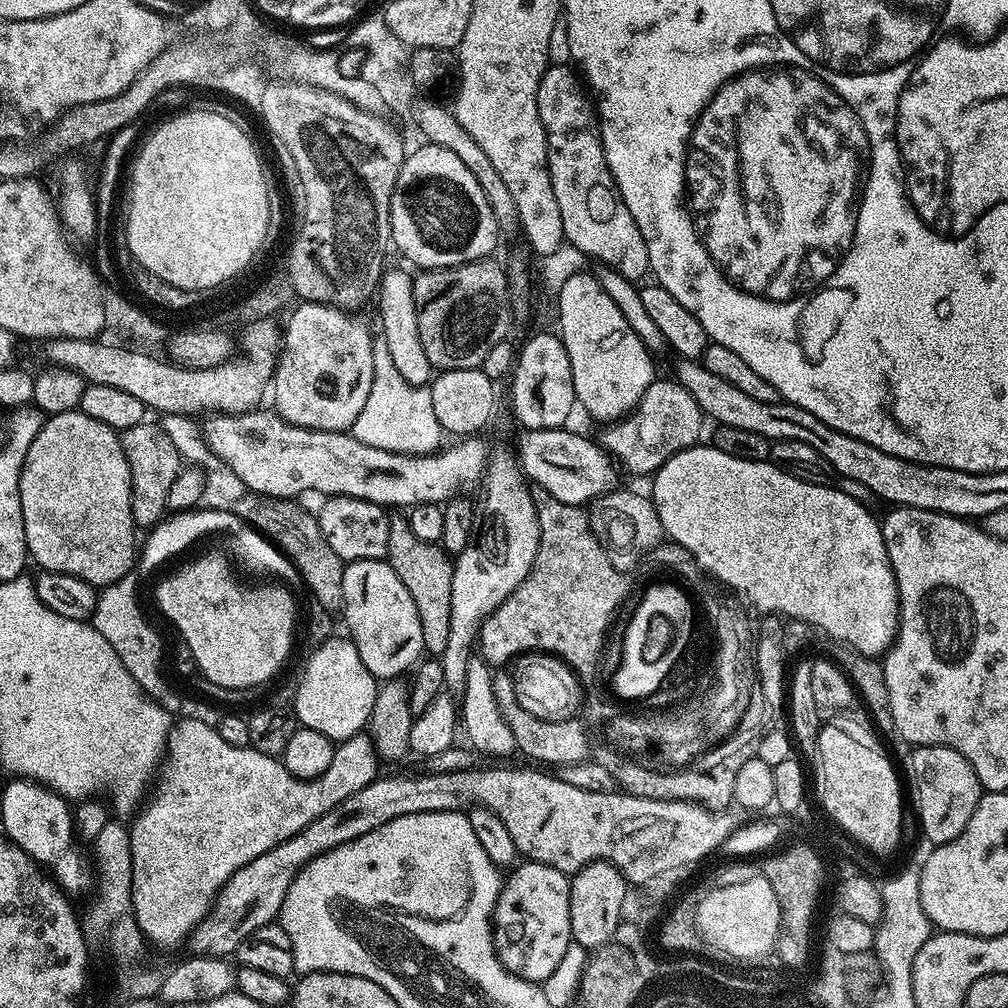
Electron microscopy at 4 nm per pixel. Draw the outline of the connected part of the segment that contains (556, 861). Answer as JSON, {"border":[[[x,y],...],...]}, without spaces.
{"border":[[[477,767],[466,770],[458,770],[452,773],[434,773],[429,770],[422,772],[412,772],[409,776],[384,776],[377,775],[366,786],[362,786],[362,790],[358,790],[358,794],[350,794],[350,798],[346,798],[342,802],[338,802],[338,806],[334,806],[330,810],[326,810],[326,814],[322,814],[318,818],[314,818],[314,822],[310,822],[310,826],[306,826],[302,830],[298,830],[298,834],[294,834],[286,842],[282,842],[278,846],[274,846],[270,850],[266,850],[266,854],[258,854],[258,858],[254,858],[254,862],[250,862],[246,866],[239,868],[233,874],[216,898],[215,905],[209,912],[207,919],[203,920],[197,926],[195,932],[190,937],[191,951],[197,956],[219,956],[221,958],[231,957],[238,950],[238,946],[242,946],[242,942],[246,942],[246,938],[250,938],[250,934],[254,934],[254,930],[258,930],[262,926],[273,923],[279,917],[282,910],[282,902],[286,902],[286,894],[290,890],[290,886],[294,882],[296,875],[309,864],[316,856],[326,854],[330,850],[334,850],[338,846],[342,846],[346,842],[354,842],[354,838],[362,838],[362,834],[370,834],[370,830],[378,830],[378,826],[382,826],[386,822],[390,822],[394,818],[402,818],[406,814],[422,814],[423,812],[464,812],[469,808],[485,808],[494,814],[498,814],[498,818],[502,818],[502,822],[506,826],[506,830],[510,830],[510,838],[514,838],[514,846],[517,853],[525,861],[533,864],[545,864],[546,866],[554,866],[554,870],[565,874],[575,874],[578,870],[582,870],[588,864],[595,864],[598,860],[605,860],[608,864],[613,864],[616,869],[624,876],[629,885],[632,886],[648,886],[658,878],[660,874],[666,870],[673,869],[674,866],[686,866],[687,864],[699,865],[699,860],[703,856],[708,856],[712,851],[719,849],[721,844],[726,842],[727,838],[738,827],[738,820],[732,813],[732,810],[717,810],[708,808],[707,805],[701,804],[694,800],[655,800],[654,798],[642,798],[641,796],[629,796],[623,790],[617,790],[612,793],[591,793],[590,790],[579,789],[570,783],[561,779],[559,775],[547,776],[547,771],[536,770],[534,772],[530,768],[485,768]]]}

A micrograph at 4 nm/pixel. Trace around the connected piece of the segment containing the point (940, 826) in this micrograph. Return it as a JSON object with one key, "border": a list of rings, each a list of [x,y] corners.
{"border":[[[922,744],[909,752],[912,753],[908,756],[908,765],[902,768],[902,772],[906,777],[907,795],[910,800],[912,795],[912,800],[916,803],[920,828],[924,831],[925,838],[932,846],[958,838],[958,834],[966,830],[966,822],[970,822],[970,814],[974,814],[974,806],[978,806],[982,795],[974,766],[970,766],[970,762],[962,758],[958,750],[950,750],[946,746]]]}

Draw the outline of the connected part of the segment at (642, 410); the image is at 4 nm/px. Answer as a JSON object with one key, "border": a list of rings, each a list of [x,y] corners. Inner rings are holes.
{"border":[[[657,378],[627,416],[609,423],[599,443],[621,469],[636,476],[651,477],[674,454],[693,447],[706,425],[698,402],[675,379]],[[624,467],[624,468],[623,468]]]}

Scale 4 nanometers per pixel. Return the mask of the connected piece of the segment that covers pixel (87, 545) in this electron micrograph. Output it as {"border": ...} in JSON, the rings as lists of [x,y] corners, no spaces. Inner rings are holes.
{"border":[[[79,410],[49,415],[34,442],[30,442],[30,450],[26,450],[20,475],[22,522],[26,526],[29,557],[35,563],[37,560],[43,571],[61,572],[93,586],[118,582],[138,564],[138,529],[132,521],[131,497],[130,466],[117,429]]]}

